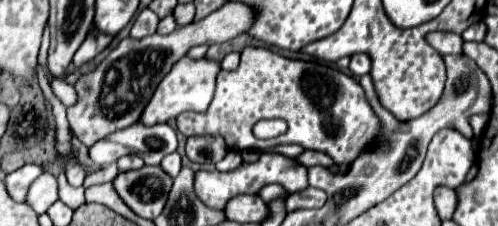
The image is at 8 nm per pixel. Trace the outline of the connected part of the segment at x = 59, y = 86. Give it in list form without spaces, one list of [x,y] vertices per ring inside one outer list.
[[[56,78],[56,80],[52,82],[52,90],[54,90],[54,94],[62,100],[64,106],[76,104],[76,92],[74,92],[74,86],[70,86],[70,84],[64,82],[64,79]]]

